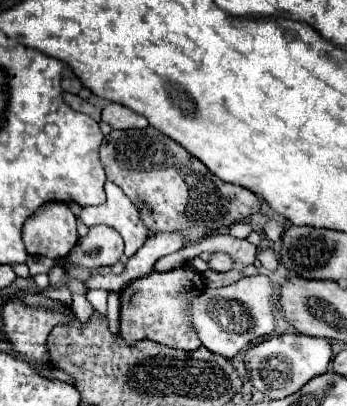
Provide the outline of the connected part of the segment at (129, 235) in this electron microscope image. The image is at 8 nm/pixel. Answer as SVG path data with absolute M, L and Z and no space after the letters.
M112 182L105 183L107 200L101 206L85 206L81 210L81 220L85 226L107 224L113 226L124 240L125 256L133 256L149 238L149 228L139 216L139 208Z

